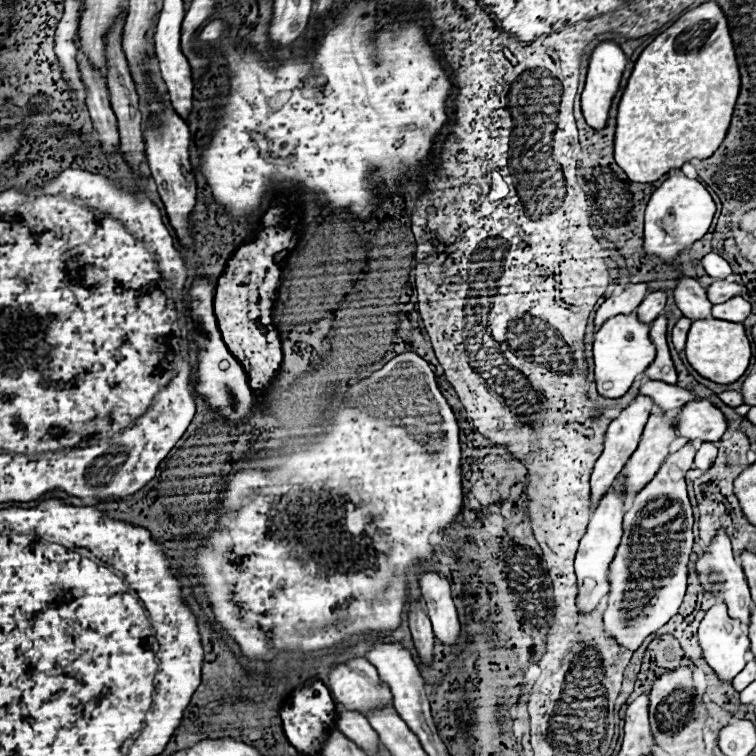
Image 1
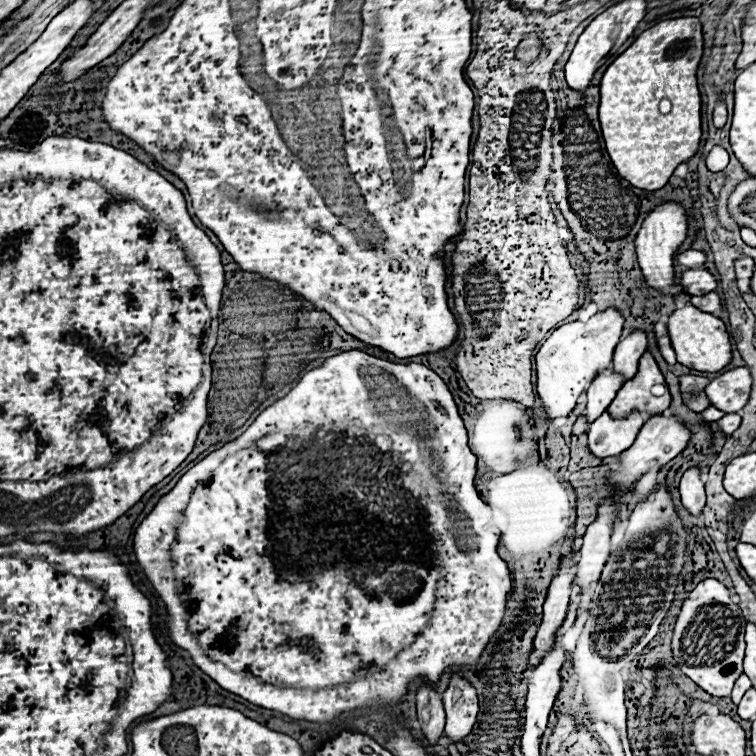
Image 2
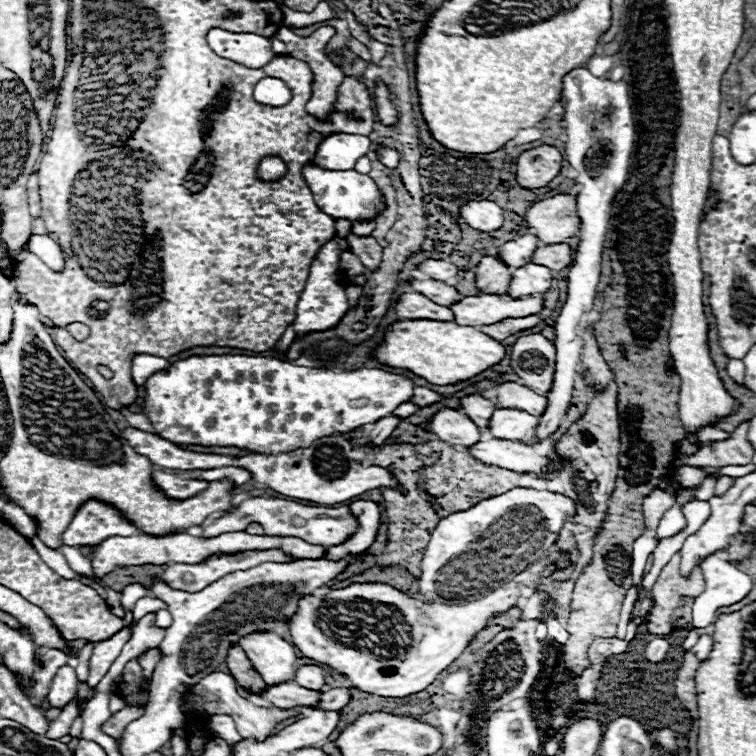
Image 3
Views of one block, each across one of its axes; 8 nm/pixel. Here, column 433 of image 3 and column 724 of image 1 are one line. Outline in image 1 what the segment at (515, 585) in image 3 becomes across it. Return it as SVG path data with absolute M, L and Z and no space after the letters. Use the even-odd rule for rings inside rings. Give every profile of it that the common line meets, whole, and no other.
M724 602L714 604L706 612L706 616L704 616L704 620L700 622L700 628L698 628L698 644L702 648L704 660L708 662L708 666L716 672L716 676L722 682L730 682L746 666L744 656L746 656L746 652L750 648L750 640L748 640L746 632L742 630L742 624L728 616Z

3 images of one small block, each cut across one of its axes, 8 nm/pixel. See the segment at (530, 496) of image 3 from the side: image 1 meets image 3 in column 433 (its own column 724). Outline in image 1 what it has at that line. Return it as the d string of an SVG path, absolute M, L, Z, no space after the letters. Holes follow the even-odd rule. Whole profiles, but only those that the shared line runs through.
M720 532L712 544L710 544L710 552L704 552L698 562L696 562L698 574L700 574L700 582L704 584L706 590L710 590L712 594L722 594L726 604L728 604L728 614L736 620L740 620L744 626L750 624L750 612L752 612L752 600L750 600L750 590L746 584L746 576L742 572L742 566L732 558L732 546L730 546L730 538L726 536L726 532Z

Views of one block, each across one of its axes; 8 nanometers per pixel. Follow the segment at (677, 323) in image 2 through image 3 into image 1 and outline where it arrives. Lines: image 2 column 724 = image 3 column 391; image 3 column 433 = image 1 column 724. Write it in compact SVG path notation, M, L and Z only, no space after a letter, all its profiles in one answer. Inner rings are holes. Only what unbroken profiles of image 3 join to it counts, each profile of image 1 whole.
M702 318L694 320L688 330L686 340L686 358L690 366L704 378L718 382L718 384L732 384L736 382L748 368L752 350L750 340L746 336L746 330L740 322L728 322L720 318Z

